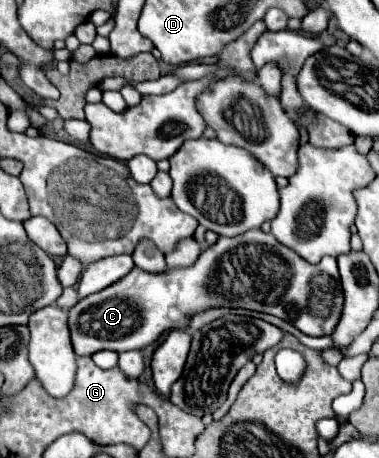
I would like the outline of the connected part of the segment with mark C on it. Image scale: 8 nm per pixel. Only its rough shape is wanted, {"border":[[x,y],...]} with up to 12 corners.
{"border":[[271,234],[139,268],[69,310],[77,356],[125,352],[211,306],[307,336],[343,312],[337,260]]}

